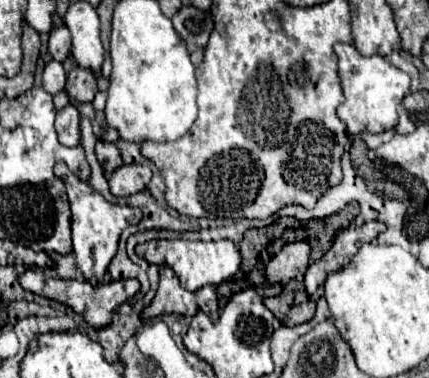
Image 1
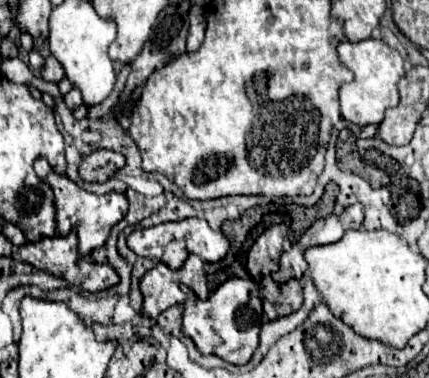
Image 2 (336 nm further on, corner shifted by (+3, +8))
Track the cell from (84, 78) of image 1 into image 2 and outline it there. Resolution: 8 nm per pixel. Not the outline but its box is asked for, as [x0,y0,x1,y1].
[42,56,64,82]

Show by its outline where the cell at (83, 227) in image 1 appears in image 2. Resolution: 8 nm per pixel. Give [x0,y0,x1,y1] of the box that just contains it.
[44,170,128,256]

